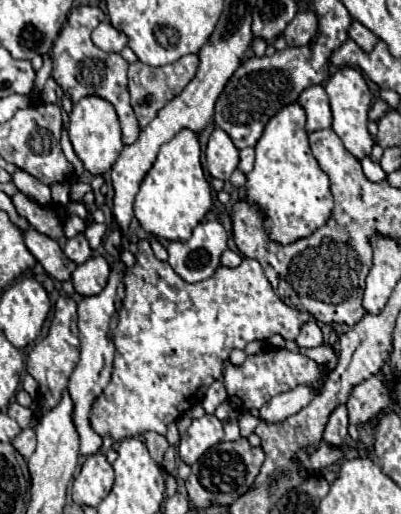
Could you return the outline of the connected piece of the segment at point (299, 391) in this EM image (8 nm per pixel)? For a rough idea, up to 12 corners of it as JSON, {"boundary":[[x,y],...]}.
{"boundary":[[305,385],[273,397],[259,409],[265,423],[281,423],[315,397]]}

